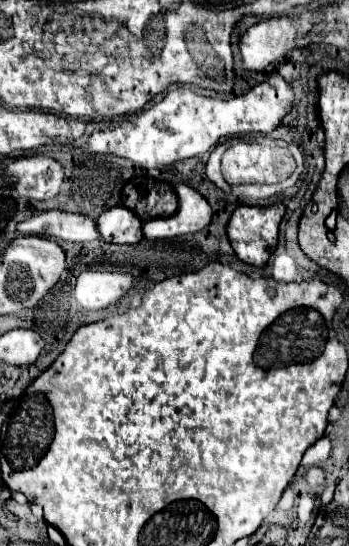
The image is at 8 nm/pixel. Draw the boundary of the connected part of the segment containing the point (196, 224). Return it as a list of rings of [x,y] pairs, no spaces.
[[[173,183],[173,189],[179,199],[177,213],[143,223],[143,235],[147,241],[197,233],[209,225],[213,213],[207,199],[185,183]]]

